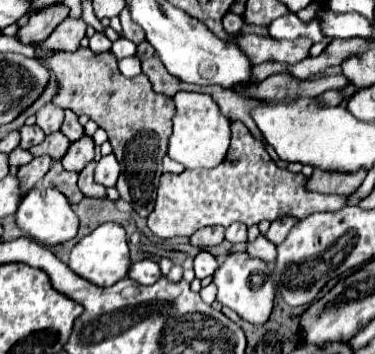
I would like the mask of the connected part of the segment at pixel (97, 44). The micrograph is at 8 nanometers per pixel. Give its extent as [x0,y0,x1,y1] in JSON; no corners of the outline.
[89,32,111,54]

